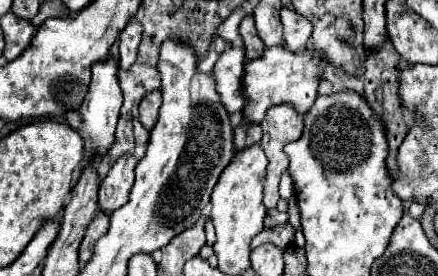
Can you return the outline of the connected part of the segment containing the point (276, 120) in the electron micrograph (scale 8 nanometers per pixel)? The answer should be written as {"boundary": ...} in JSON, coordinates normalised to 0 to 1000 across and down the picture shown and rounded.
{"boundary":[[[635,377],[607,406],[594,457],[603,478],[594,529],[612,572],[607,659],[603,659],[603,732],[598,739],[612,761],[621,761],[621,754],[630,754],[630,732],[639,717],[635,710],[639,630],[658,609],[658,565],[648,558],[648,529],[689,493],[694,420],[671,406],[667,384]]]}

